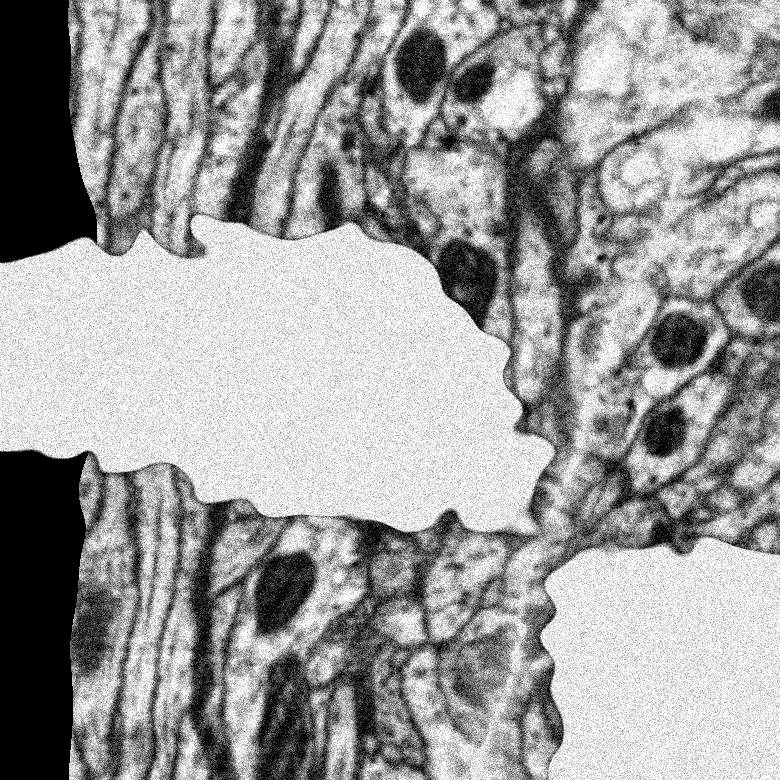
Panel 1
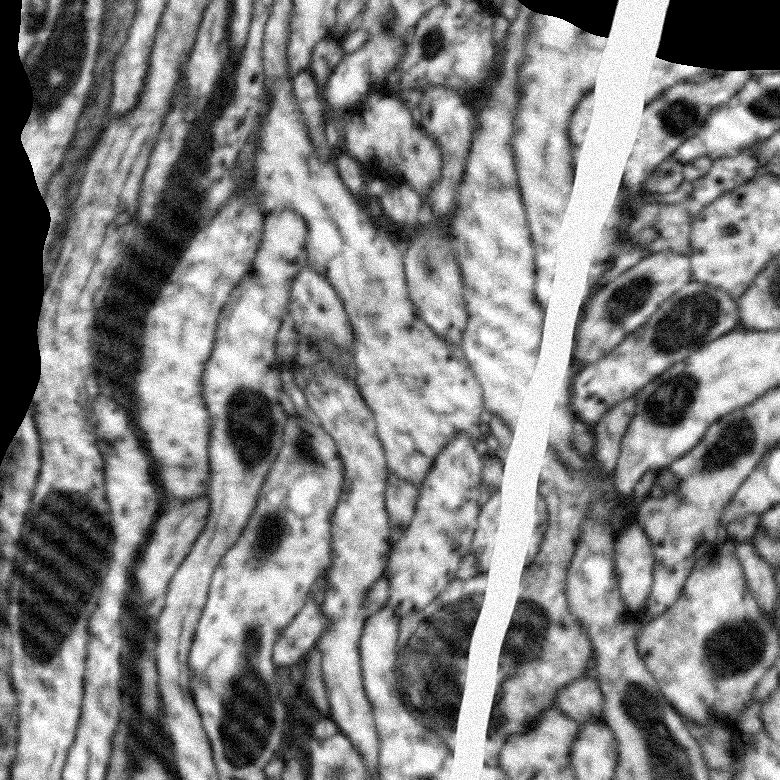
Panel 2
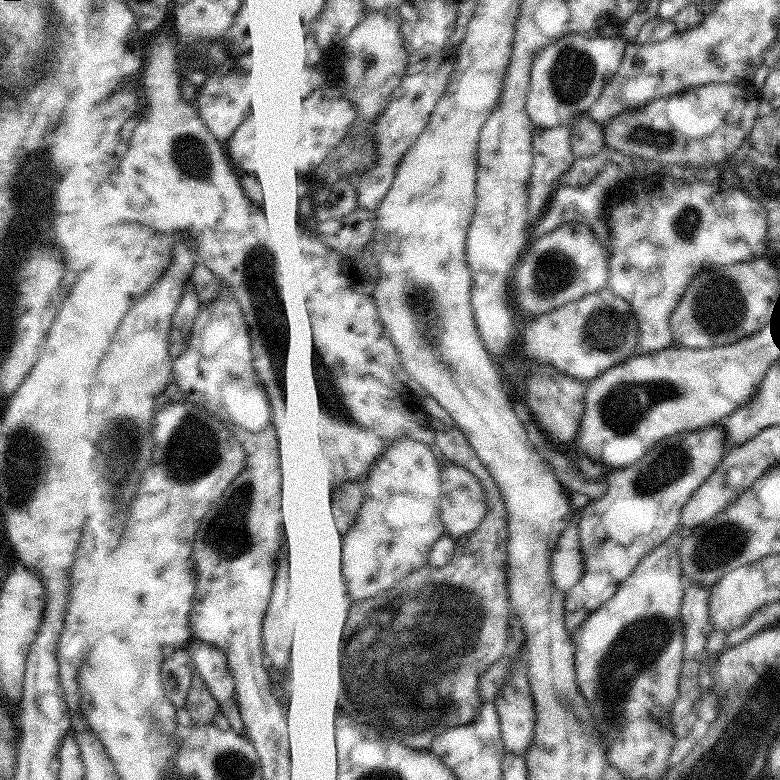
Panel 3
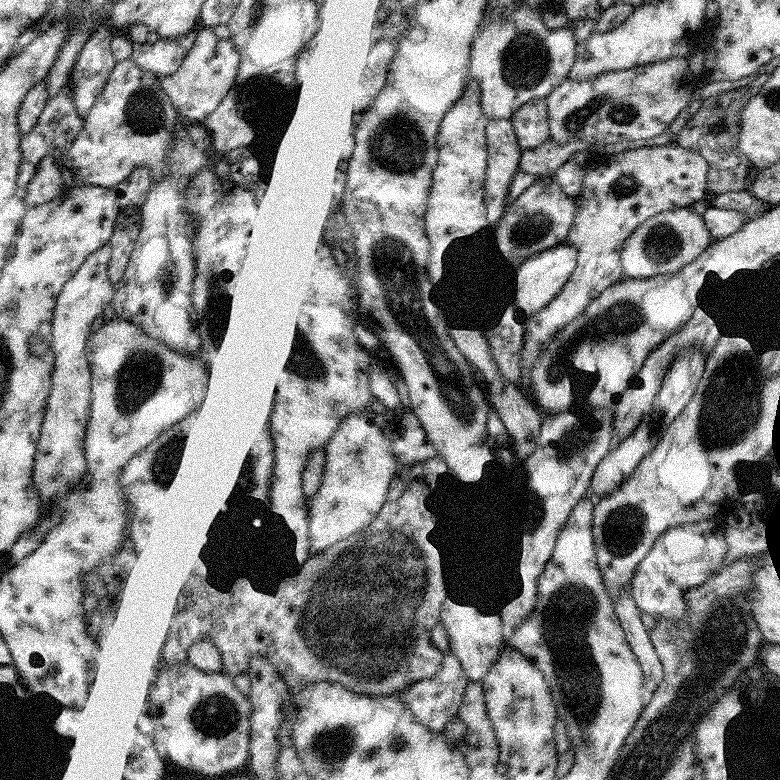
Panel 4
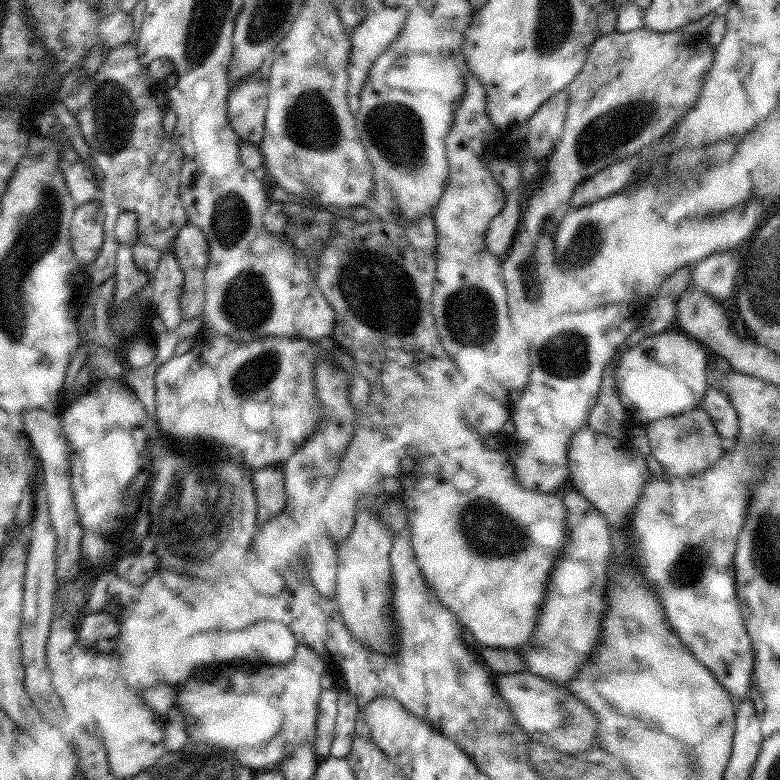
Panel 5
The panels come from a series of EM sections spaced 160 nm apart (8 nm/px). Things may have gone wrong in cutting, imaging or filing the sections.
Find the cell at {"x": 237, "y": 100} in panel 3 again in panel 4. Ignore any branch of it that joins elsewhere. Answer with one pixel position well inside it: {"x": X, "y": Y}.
{"x": 166, "y": 57}

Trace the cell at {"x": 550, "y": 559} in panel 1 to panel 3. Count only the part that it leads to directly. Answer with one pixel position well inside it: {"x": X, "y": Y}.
{"x": 465, "y": 505}

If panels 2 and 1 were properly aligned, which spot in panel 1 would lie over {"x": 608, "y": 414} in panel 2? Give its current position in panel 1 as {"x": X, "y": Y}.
{"x": 617, "y": 427}

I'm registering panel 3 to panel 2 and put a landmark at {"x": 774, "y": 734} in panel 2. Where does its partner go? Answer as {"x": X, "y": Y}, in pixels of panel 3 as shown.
{"x": 694, "y": 706}

